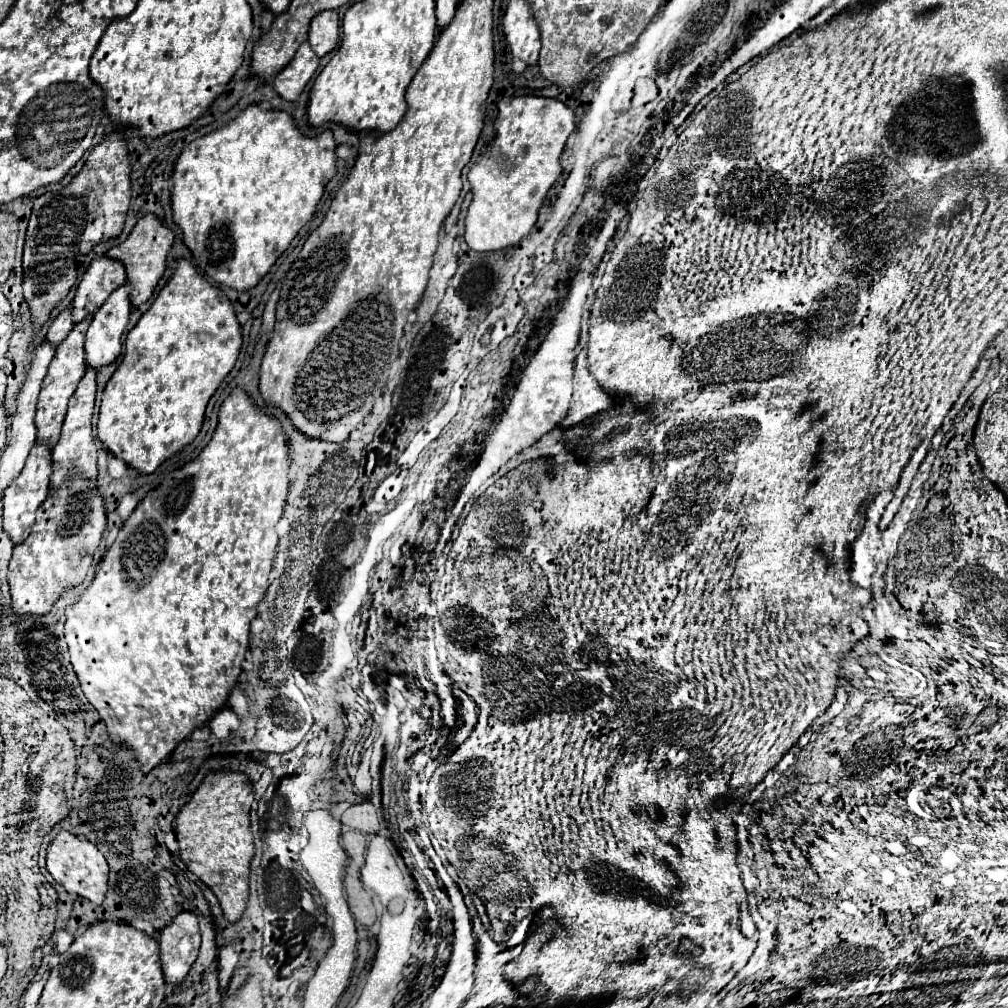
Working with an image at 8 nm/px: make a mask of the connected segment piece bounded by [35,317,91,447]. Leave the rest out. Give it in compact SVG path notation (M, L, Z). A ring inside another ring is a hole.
M85 317L81 323L77 323L71 333L57 345L59 349L55 349L55 357L49 365L49 371L47 371L47 377L43 379L43 385L41 385L41 395L39 395L39 403L37 403L37 417L35 417L35 425L37 425L37 439L39 441L49 441L51 447L57 443L59 439L59 433L61 433L61 423L65 419L65 413L67 413L67 403L77 387L77 383L81 381L87 365L85 365L85 347L83 347L83 341L85 341L85 331L87 331L87 325L89 325L91 317Z

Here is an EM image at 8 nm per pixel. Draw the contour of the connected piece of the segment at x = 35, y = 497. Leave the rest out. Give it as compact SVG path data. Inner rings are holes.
M35 443L23 471L15 477L3 495L3 529L9 533L13 543L19 543L31 533L31 525L35 521L35 511L39 509L41 501L47 497L49 491L49 477L51 477L51 449L47 443Z

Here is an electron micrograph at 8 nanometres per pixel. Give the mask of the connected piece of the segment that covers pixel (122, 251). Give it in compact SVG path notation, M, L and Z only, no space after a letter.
M147 213L135 223L135 227L131 229L129 237L123 243L119 243L107 251L109 257L119 259L125 265L127 279L131 283L131 303L133 305L141 305L143 301L147 301L153 295L153 289L165 271L165 259L173 245L173 239L175 239L175 233L157 215Z

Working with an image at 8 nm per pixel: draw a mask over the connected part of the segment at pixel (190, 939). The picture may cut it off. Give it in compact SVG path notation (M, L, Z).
M189 911L175 915L159 931L159 959L169 983L181 983L197 959L201 945L197 917Z

